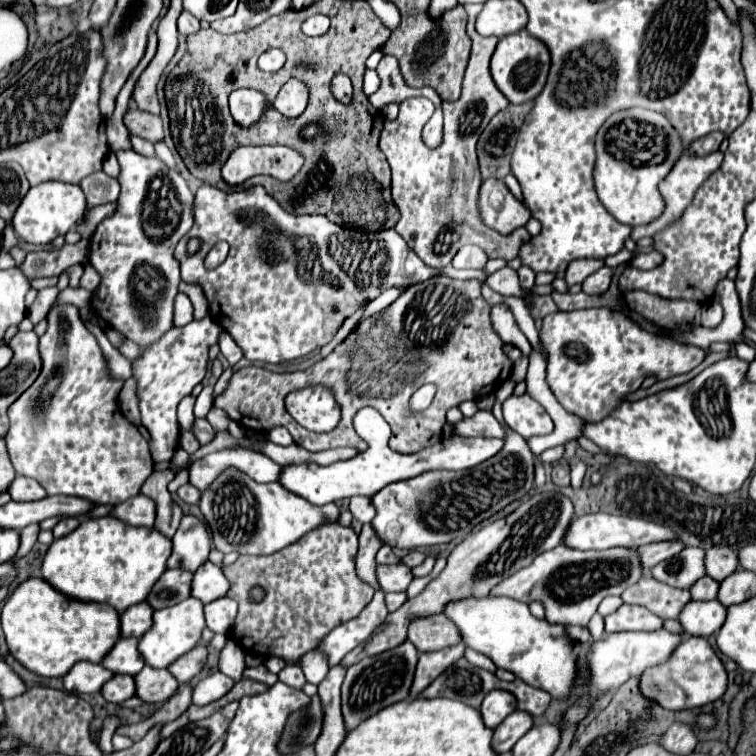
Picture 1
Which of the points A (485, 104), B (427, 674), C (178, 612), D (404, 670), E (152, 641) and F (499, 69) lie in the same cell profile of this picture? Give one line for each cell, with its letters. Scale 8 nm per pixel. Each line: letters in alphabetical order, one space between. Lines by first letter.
A
B
C E
D
F

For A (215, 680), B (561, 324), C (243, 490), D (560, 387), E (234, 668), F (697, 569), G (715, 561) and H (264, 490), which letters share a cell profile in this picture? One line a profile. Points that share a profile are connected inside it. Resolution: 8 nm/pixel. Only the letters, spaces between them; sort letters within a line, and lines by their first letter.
A
B D
C H
E
F
G

